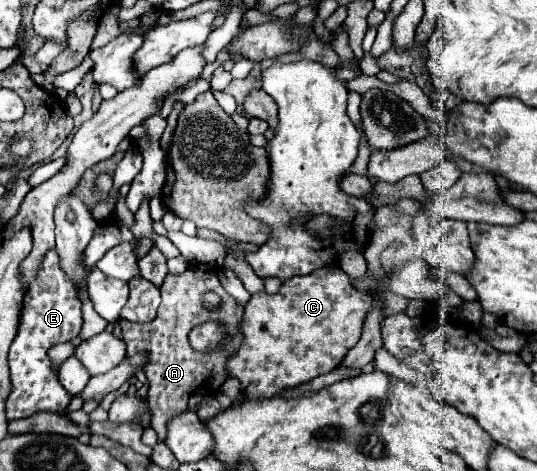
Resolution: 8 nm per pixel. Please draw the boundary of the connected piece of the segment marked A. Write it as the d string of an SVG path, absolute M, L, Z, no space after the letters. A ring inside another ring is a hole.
M198 263L190 265L180 275L166 275L162 287L162 303L158 307L158 315L150 323L130 323L120 319L118 325L122 327L122 339L128 347L128 357L136 353L148 353L148 365L144 365L144 373L148 377L150 389L148 389L148 403L152 407L152 429L156 431L160 443L166 441L166 425L172 417L186 413L186 411L198 411L198 405L206 401L214 391L218 391L224 381L228 379L226 363L232 357L232 351L226 353L196 353L188 343L188 331L208 319L222 321L228 325L230 333L242 335L240 323L244 315L244 307L238 305L228 293L224 293L224 287L220 285L218 271L212 267ZM206 293L216 293L222 301L216 309L206 309L202 303L202 297Z

